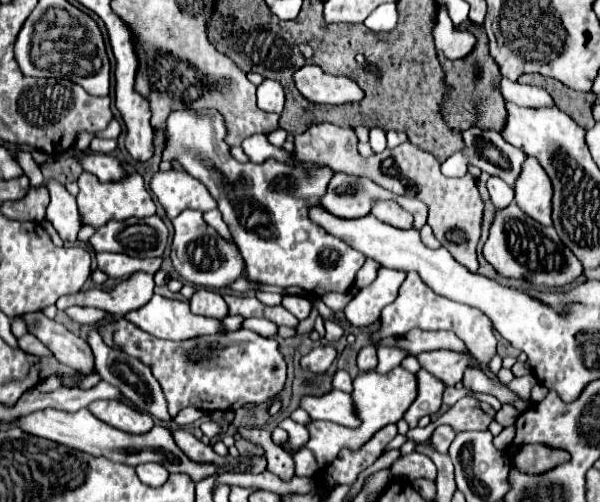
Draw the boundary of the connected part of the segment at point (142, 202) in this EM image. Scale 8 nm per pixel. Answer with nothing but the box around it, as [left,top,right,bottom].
[77,172,155,228]

